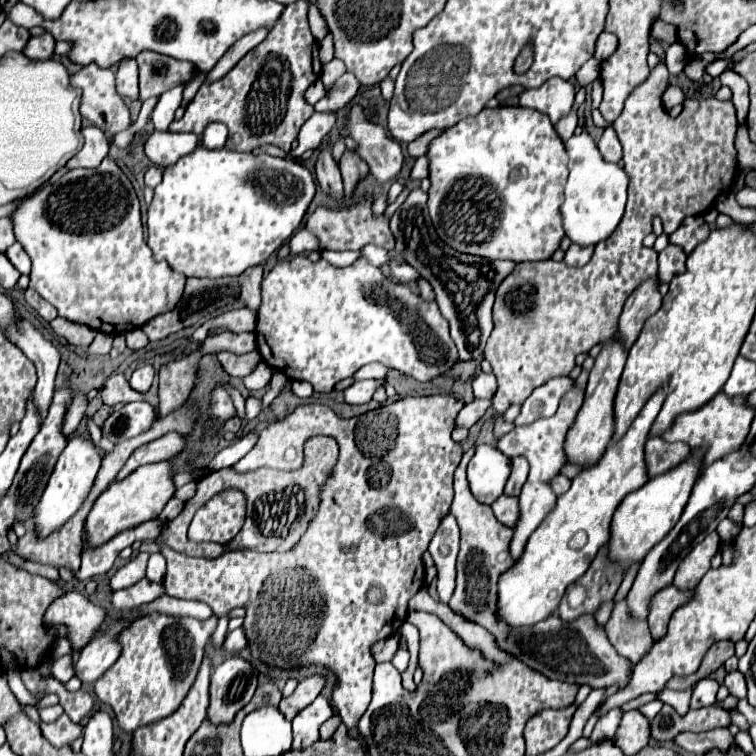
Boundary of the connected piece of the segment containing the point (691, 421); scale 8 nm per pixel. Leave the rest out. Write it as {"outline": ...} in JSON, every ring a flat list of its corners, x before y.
{"outline":[[719,392,703,408,699,408,699,410,695,410,691,414,677,416,673,426,661,438,665,442,685,442,685,444,691,446,691,450,703,448,705,450,703,466,709,466,715,460,719,460,721,456,731,454,733,450,737,450,743,444,745,436,749,434,753,416,755,416,755,410,745,406,745,398,741,398,741,396,727,398,723,392]]}

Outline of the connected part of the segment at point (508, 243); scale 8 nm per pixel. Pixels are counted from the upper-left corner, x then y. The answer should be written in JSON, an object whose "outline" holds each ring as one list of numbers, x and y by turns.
{"outline":[[497,106,497,108,483,108,481,114,477,116,469,116,461,122,457,122,455,126,443,130,437,138,431,140,429,148,427,148,427,158,429,158,429,180,431,180,431,188,429,188,429,214,433,220,433,226,439,234,439,238,449,244,451,248,465,252,465,254,475,254,475,256,483,256,489,260,513,260,513,262,533,262,533,260,545,260,551,258,551,252,555,252,559,248,561,238,565,236,563,228,561,228,561,216,559,216,559,206,563,204,563,188,565,188,565,180,567,180,567,156,565,156,565,146,563,140,559,138,559,134,555,132,551,120,547,114,539,112,539,110,529,110,523,106]]}

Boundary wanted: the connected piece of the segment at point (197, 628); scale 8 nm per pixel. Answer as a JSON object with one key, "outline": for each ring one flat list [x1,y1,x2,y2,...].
{"outline":[[149,614,133,620,121,630,117,636,121,656,94,683,94,692,99,701,111,706,115,712,115,722,123,732,135,732,141,726,163,720,181,706,197,678,205,656,205,646,215,628,217,620]]}

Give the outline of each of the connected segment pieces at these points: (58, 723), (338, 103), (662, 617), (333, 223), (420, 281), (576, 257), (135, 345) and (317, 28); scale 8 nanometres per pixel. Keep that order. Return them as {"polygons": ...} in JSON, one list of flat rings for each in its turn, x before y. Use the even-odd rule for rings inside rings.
{"polygons":[[[63,714,59,720,55,720,53,723,41,722,39,726,43,736,57,748,71,746,71,742,81,738,81,732,83,732,83,726,71,722,71,718,67,714]],[[345,72,345,74,335,82,335,86,331,88,331,92,325,94,325,98,321,98,321,100,315,104,315,110,317,110,317,112,325,112,325,110,339,112,341,108,345,108,345,106,353,100,353,96,357,94,359,86,361,86,359,80,357,80,353,74]],[[675,586,665,588,665,592,657,594,657,600,653,600,653,614,649,614,649,632,653,638,663,636,669,618,673,616,673,612,687,604,691,600,693,592,681,592]],[[363,198,345,210,327,210,319,206,305,222,305,228,315,234,321,250,361,250,365,244,375,244,391,250,395,246,393,234,389,230,389,220,385,216,373,216,371,198]],[[417,278,417,280,415,280,415,286,417,286,419,296,421,296,423,300,435,300,435,292,433,292,431,284,429,284,425,278]],[[571,244,569,250,565,252,563,262,567,266,585,266,591,260,591,254,593,254,593,246,577,246,577,244]],[[135,328,135,330,129,330,129,332,125,333,126,345,128,348,136,351,144,348,149,343,145,333,141,332,143,332,141,328]],[[313,2,309,4,309,16,311,16,311,32,314,38,320,42,325,38,325,34,327,34,327,26,325,26,325,22,321,20,319,10,317,10,317,6,315,6]]]}

